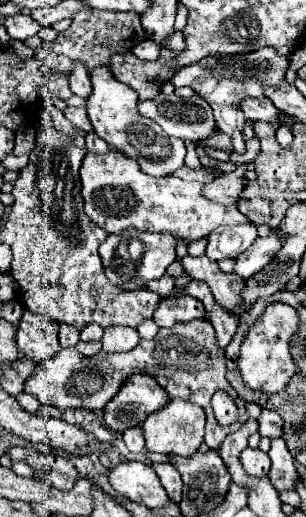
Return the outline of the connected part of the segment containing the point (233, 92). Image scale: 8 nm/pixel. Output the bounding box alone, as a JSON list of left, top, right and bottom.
[171,49,289,153]

